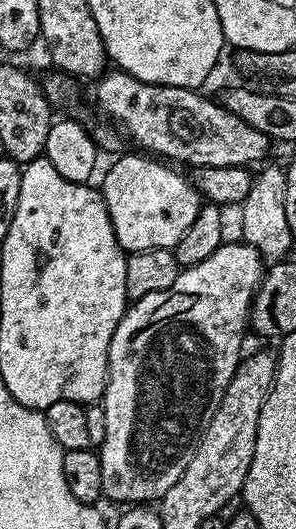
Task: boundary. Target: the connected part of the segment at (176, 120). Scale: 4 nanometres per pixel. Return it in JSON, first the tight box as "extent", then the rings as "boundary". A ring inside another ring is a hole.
{"extent":[93,71,271,167],"boundary":[[[109,71],[96,78],[93,89],[93,101],[101,108],[102,118],[108,119],[126,138],[129,137],[146,154],[169,163],[182,161],[185,167],[206,165],[207,167],[253,167],[256,161],[264,162],[269,153],[271,138],[263,135],[263,131],[255,131],[243,119],[231,115],[216,100],[204,97],[204,92],[183,87],[167,87],[155,83],[136,81],[131,75],[120,71]]]}

